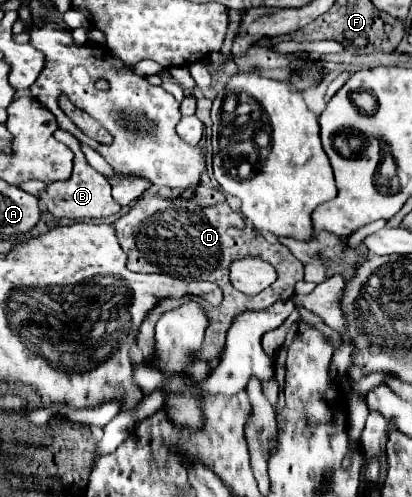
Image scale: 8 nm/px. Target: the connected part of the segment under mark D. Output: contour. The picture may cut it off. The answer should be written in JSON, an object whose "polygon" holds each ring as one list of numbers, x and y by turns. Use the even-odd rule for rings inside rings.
{"polygon":[[198,185,190,199,162,197,158,193,148,191,140,199,136,199,132,209,124,217,114,221,114,227,120,237,120,245,128,255,130,271,194,277,202,281,212,281,222,289,224,301,218,306,212,306,200,298,195,299,210,317,210,327,206,331,206,339,198,355,202,361,210,361,218,357,234,317,238,317,244,311,264,311,276,301,292,299,294,285,298,283,298,279,304,277,304,265,296,257,292,257,288,247,248,227,244,219,230,209,224,193,216,189,208,189,204,185],[164,211,168,211,168,217,154,217,154,215,162,215],[236,257,260,257,262,261,272,263,278,273,278,279,256,297,248,297,236,291,228,277,228,269,232,261,236,261]]}

